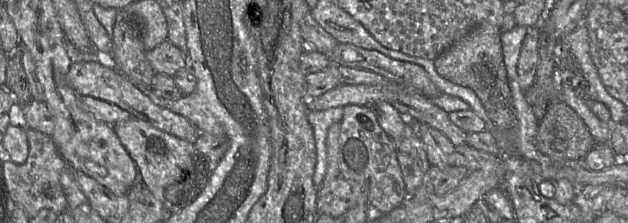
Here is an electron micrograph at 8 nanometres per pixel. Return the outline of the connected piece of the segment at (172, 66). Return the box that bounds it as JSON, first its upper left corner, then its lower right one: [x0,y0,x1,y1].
[146,40,189,77]

